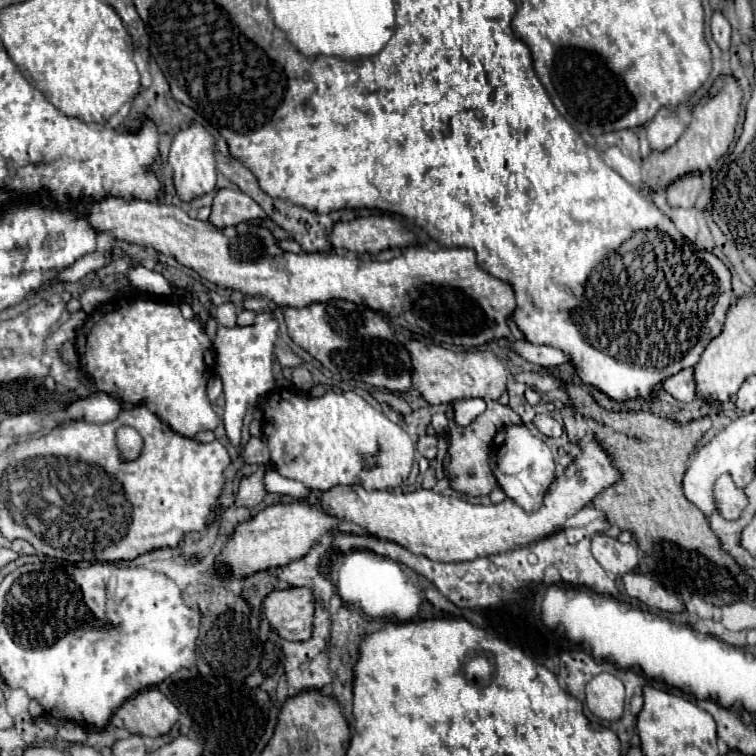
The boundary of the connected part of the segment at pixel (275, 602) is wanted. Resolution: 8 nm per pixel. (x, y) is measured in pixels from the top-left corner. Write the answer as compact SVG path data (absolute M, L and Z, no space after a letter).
M311 588L273 590L263 610L271 626L285 640L309 640L315 620L315 594Z

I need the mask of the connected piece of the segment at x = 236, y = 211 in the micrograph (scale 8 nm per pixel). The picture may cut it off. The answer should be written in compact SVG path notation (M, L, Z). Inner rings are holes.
M219 190L213 200L209 222L215 228L227 228L241 222L251 222L257 218L267 218L267 214L261 210L261 206L243 194L241 190Z

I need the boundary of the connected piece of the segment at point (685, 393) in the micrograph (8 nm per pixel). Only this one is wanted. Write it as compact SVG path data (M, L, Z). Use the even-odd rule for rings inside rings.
M683 368L681 372L665 378L661 382L661 386L677 400L691 402L695 398L695 384L693 384L693 370L691 368Z

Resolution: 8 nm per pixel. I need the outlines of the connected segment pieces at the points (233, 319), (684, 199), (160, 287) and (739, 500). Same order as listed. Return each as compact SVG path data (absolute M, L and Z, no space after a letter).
M223 302L221 306L217 306L215 318L217 318L219 326L235 328L237 326L237 308L235 308L235 304L233 302Z
M687 174L679 180L675 180L667 188L667 204L671 208L693 208L701 190L703 190L703 176Z
M133 266L129 270L129 282L141 290L147 290L147 292L163 296L163 298L171 298L171 294L173 294L173 288L161 274L151 272L143 266Z
M721 476L715 484L715 498L717 498L717 508L719 512L733 520L739 518L743 508L747 506L747 496L743 494L741 488L737 488L731 480L731 476Z

